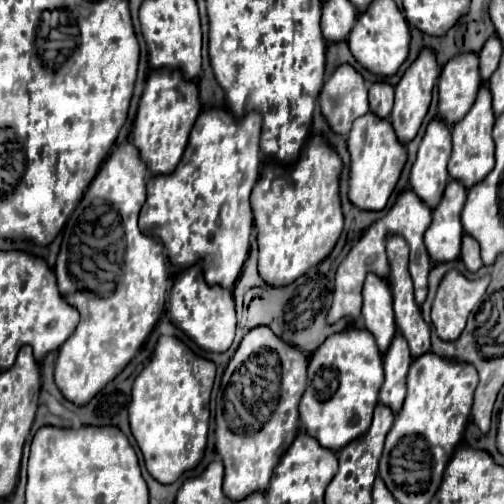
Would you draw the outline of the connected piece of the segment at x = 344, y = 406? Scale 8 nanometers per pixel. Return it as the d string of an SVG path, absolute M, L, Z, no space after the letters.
M349 326L343 332L331 334L311 356L309 356L309 380L307 390L299 404L299 416L301 416L301 428L313 438L319 440L321 446L339 450L343 444L349 444L351 440L363 436L371 424L373 408L379 398L379 388L383 384L383 358L375 344L375 338L365 328Z

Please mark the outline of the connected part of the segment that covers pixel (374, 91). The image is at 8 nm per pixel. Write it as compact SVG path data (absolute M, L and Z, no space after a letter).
M375 82L369 88L369 108L379 118L387 118L393 108L393 86L387 82Z

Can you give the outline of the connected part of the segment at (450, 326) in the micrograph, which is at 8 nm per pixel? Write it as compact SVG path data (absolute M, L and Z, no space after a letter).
M457 270L443 276L433 304L433 322L441 340L455 340L463 332L469 312L483 298L487 286L489 276L469 280Z

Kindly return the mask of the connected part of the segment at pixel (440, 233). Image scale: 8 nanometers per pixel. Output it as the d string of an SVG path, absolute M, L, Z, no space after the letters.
M449 180L439 206L433 208L433 220L425 232L425 246L433 262L459 258L463 238L459 214L465 204L465 198L467 188L457 180Z

